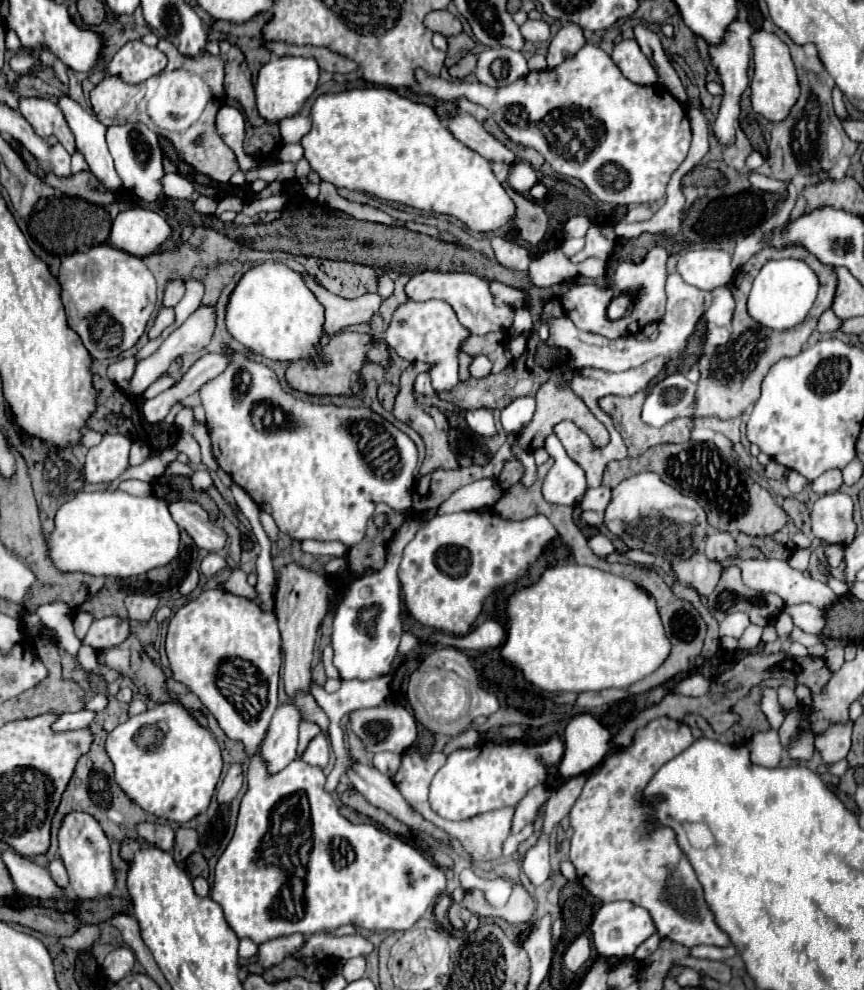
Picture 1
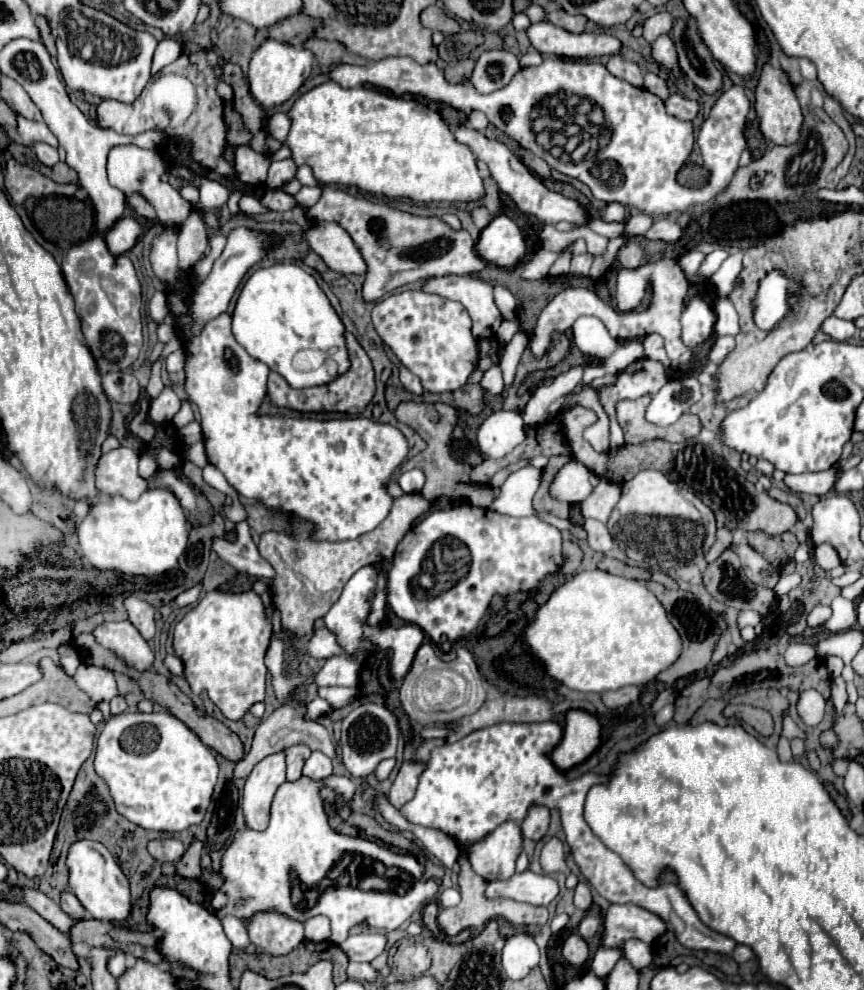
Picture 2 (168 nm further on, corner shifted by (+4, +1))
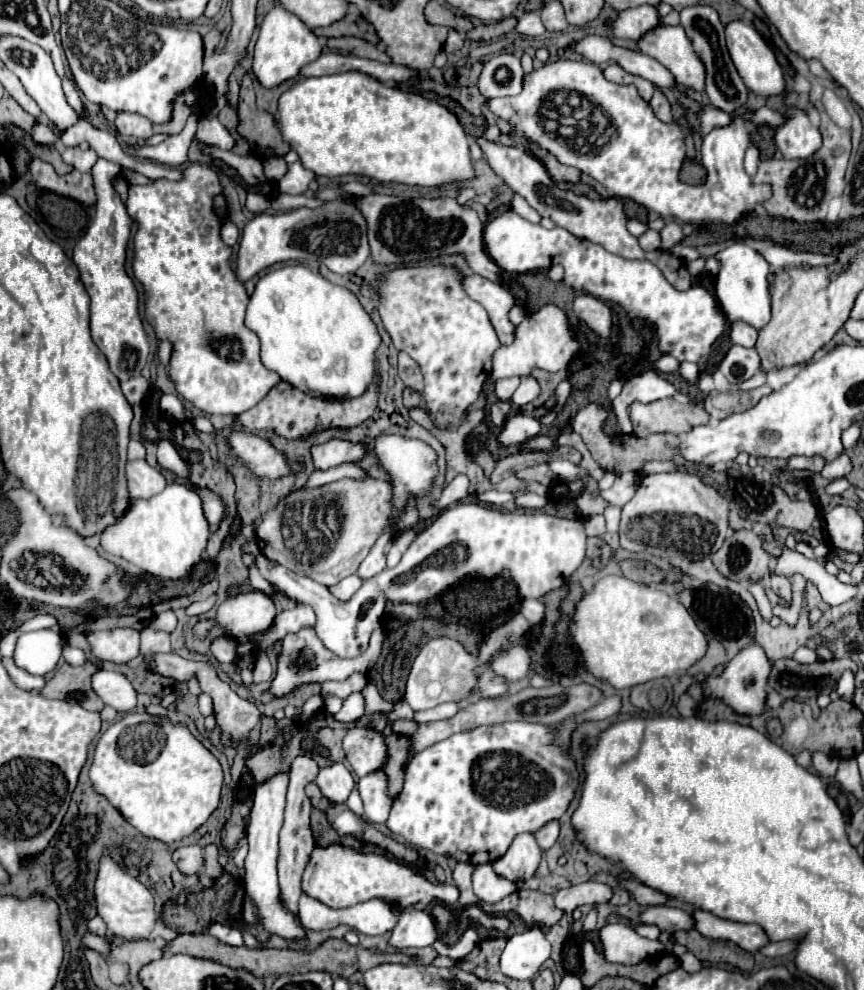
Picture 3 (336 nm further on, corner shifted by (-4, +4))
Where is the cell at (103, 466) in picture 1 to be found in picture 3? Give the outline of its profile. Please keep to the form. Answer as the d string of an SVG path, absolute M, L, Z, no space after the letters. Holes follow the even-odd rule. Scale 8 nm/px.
M147 461L127 463L127 483L131 499L149 499L165 489L165 477L159 469L149 467Z

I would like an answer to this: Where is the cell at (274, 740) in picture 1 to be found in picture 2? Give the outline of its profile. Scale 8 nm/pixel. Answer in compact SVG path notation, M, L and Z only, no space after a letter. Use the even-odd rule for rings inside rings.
M275 752L273 756L265 756L265 760L255 764L253 772L245 782L245 792L243 792L243 812L245 812L245 824L249 828L265 830L269 822L269 806L271 806L273 794L283 780L285 780L285 752Z

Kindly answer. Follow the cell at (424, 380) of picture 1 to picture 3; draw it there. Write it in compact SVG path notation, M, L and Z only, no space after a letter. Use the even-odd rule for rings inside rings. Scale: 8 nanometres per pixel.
M399 353L399 377L401 377L401 381L407 385L407 387L411 387L411 389L415 389L415 391L423 391L423 375L421 375L421 369L419 369L419 365L407 355L407 353Z

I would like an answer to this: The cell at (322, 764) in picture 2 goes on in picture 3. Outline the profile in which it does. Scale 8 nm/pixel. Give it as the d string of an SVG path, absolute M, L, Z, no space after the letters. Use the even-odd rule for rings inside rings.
M333 763L321 769L315 783L319 785L321 793L333 803L345 803L349 793L355 789L353 775L343 763Z

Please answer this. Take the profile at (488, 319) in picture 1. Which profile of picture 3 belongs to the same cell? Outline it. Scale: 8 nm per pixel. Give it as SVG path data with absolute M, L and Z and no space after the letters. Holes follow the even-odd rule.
M467 275L463 279L465 291L471 299L481 303L489 313L489 319L503 345L511 345L515 337L515 325L509 321L509 309L515 305L515 297L501 283L493 283L479 275Z

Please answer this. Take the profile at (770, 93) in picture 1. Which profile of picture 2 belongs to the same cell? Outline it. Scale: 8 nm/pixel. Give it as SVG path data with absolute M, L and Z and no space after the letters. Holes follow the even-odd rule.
M767 62L761 68L761 76L759 76L757 88L755 88L755 114L759 118L763 136L767 140L771 140L773 144L793 144L799 138L803 116L801 116L799 100L789 82L789 76L781 66L773 66Z

